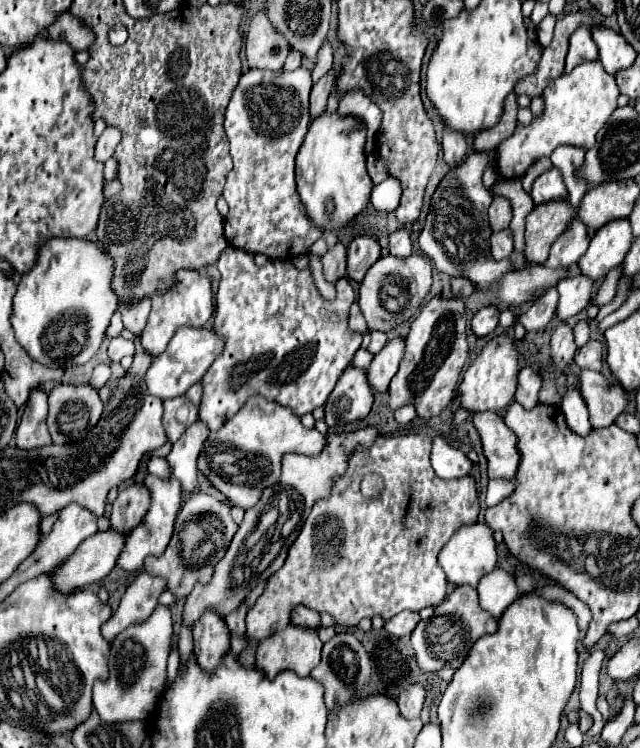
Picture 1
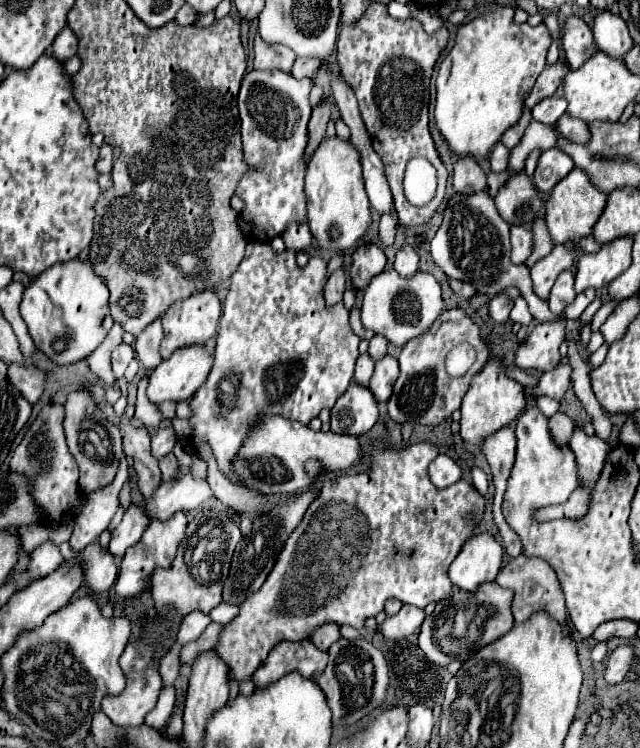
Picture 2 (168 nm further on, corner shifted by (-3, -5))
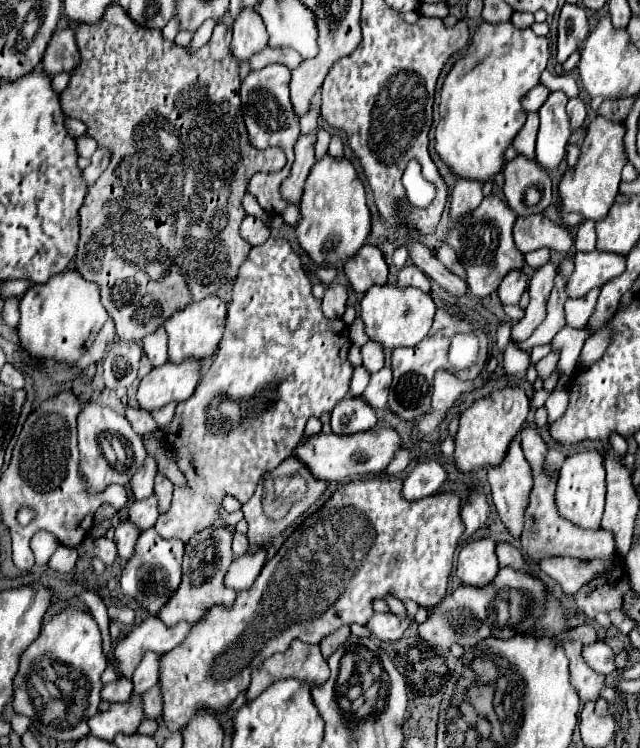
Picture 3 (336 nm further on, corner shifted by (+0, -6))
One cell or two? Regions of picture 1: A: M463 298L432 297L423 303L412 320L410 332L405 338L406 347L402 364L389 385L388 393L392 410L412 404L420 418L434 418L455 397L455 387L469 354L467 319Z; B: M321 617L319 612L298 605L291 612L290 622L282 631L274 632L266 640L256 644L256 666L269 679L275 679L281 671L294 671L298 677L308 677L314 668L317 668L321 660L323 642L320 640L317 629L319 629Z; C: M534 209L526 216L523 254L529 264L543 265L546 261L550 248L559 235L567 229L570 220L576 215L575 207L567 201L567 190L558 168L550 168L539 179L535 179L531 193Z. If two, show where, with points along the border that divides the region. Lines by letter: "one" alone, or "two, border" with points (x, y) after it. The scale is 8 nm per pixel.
A: one
B: two, border (289, 624), (298, 624), (302, 627), (316, 630)
C: two, border (566, 200), (553, 200), (534, 206)

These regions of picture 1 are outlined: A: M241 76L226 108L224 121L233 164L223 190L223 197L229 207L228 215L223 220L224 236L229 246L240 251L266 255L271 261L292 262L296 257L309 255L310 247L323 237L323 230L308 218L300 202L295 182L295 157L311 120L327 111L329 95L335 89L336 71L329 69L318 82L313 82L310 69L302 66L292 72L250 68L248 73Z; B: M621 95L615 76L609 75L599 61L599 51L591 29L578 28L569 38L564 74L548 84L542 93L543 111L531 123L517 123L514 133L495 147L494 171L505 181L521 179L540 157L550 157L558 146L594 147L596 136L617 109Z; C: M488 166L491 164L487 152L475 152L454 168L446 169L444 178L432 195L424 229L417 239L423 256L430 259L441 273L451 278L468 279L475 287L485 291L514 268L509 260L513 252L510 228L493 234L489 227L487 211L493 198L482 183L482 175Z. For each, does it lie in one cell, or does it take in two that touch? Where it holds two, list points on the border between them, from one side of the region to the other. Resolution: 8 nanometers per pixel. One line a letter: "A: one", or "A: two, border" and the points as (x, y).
A: two, border (313, 82), (308, 95), (308, 111), (311, 119)
B: two, border (598, 60), (580, 62), (570, 72), (564, 74)
C: two, border (492, 233), (488, 240), (490, 254), (496, 260), (508, 258)

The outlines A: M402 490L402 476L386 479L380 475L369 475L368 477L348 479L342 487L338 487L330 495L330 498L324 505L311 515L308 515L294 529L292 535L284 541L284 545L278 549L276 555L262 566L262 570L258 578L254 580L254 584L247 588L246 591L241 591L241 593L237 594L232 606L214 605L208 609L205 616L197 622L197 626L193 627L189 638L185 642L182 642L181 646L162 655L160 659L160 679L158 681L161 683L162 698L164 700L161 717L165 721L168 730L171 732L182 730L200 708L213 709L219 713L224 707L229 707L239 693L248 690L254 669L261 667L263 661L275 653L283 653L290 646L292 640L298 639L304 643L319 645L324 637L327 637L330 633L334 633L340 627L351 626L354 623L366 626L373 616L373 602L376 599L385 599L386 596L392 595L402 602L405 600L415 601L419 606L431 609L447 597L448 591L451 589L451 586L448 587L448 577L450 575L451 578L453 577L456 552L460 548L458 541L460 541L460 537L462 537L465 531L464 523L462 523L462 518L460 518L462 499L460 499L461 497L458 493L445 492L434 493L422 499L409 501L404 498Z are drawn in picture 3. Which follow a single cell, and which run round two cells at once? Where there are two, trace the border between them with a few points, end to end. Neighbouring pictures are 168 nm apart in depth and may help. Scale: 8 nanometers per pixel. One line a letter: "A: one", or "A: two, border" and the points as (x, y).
A: one

